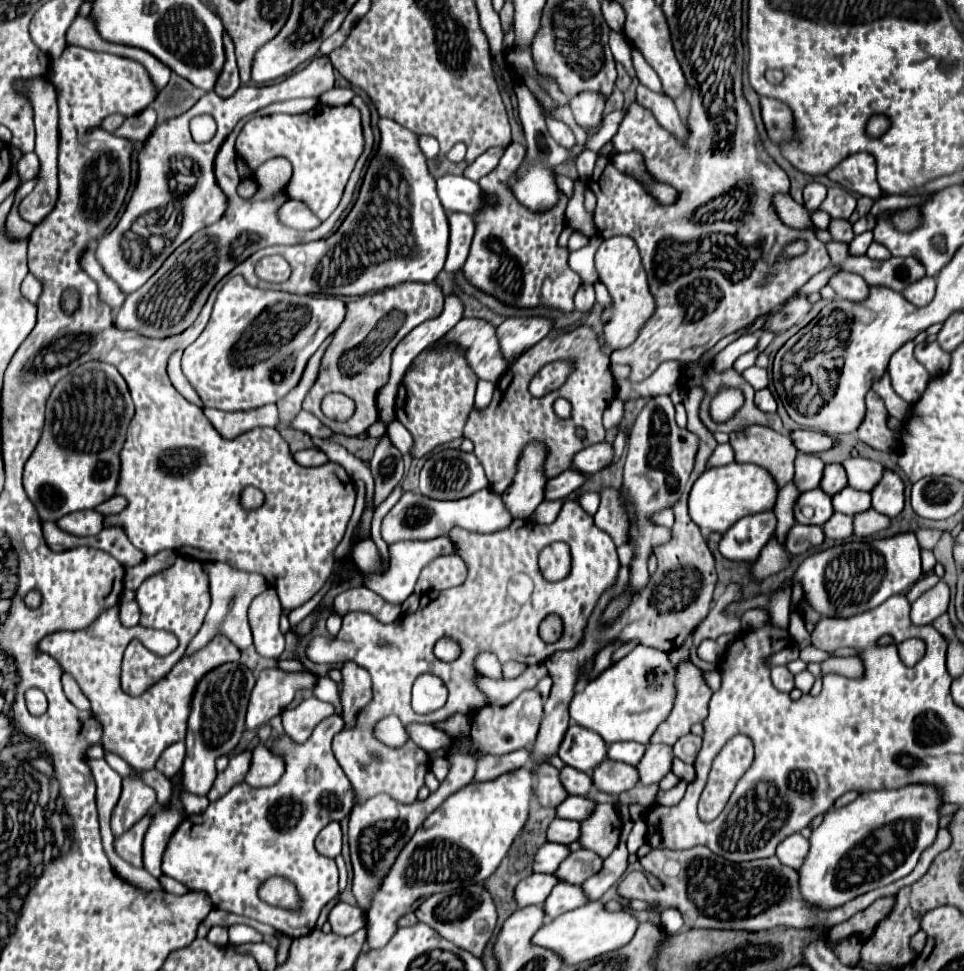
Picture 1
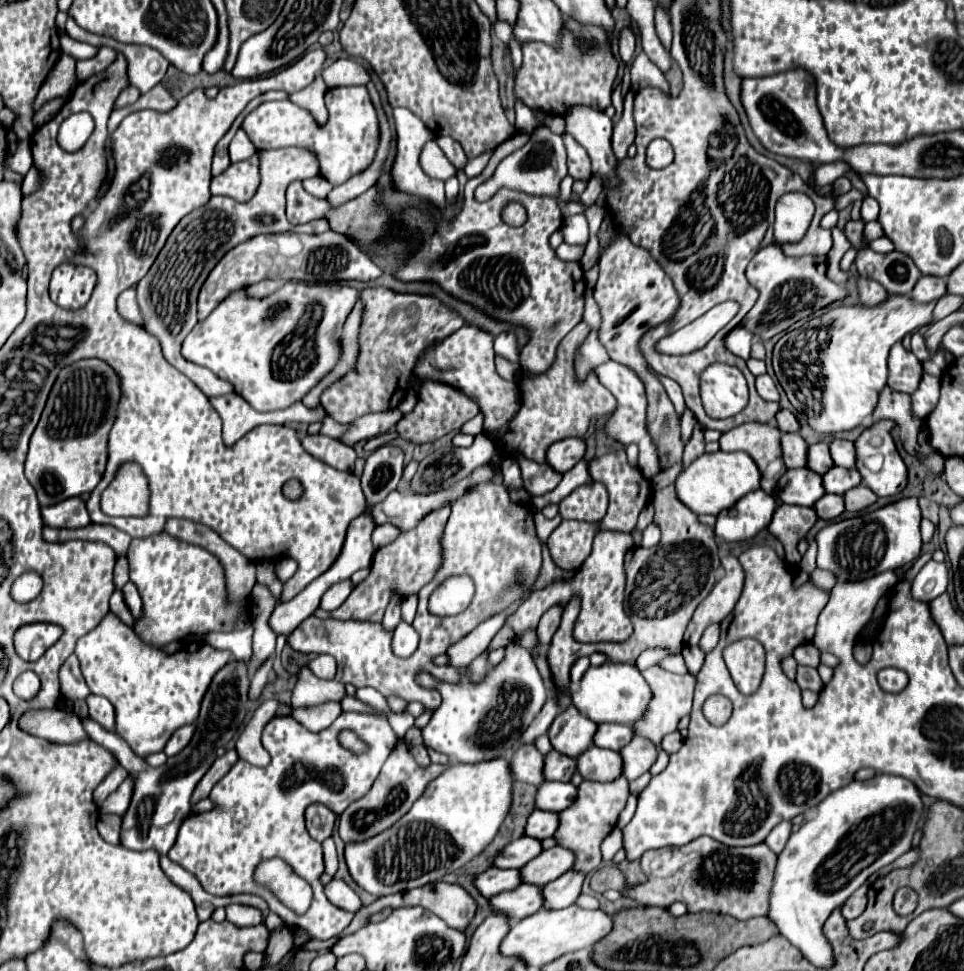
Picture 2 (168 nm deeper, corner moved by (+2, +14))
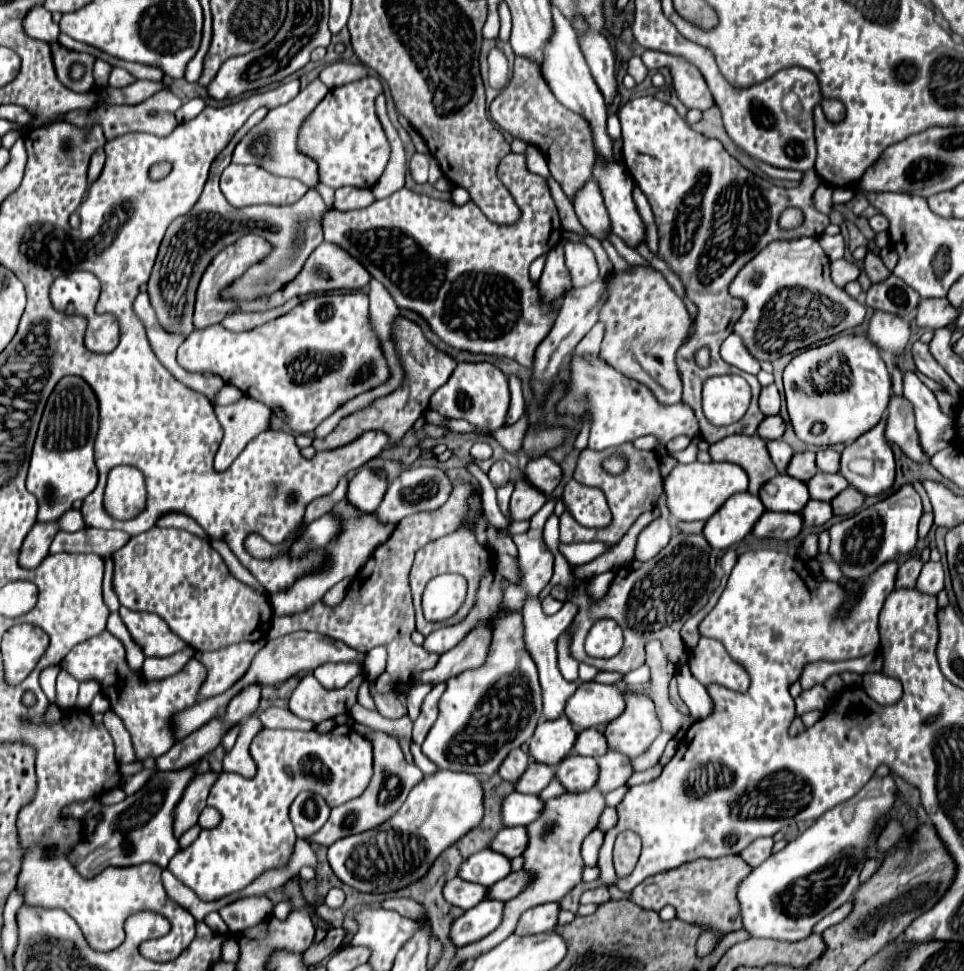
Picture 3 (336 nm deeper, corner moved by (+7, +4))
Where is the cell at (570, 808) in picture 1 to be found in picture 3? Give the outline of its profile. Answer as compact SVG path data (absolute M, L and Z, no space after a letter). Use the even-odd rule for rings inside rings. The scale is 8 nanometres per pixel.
M524 793L508 795L502 811L506 827L530 825L542 813L544 813L544 801L538 795L524 795Z

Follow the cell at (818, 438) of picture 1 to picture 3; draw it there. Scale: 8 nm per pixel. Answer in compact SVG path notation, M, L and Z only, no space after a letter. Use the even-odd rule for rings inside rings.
M772 415L772 417L766 417L764 423L760 423L758 427L758 435L766 441L770 439L780 439L784 435L784 421L780 415Z

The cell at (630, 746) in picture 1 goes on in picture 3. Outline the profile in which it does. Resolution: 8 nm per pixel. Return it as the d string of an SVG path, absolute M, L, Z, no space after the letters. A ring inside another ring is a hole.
M588 729L588 731L582 731L576 739L576 745L574 745L574 751L578 755L588 755L588 757L602 757L608 753L608 741L604 737L604 733L600 729Z

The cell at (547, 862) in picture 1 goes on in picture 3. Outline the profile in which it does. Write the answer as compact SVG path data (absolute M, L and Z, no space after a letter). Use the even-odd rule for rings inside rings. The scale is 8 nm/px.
M492 849L478 851L476 855L464 861L464 867L460 867L460 879L480 883L484 887L492 887L496 881L504 879L510 873L510 859Z

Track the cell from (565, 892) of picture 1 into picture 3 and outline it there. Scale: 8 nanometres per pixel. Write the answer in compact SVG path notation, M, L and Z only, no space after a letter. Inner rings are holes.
M484 899L476 907L468 909L460 919L454 921L450 937L456 947L480 941L490 935L504 917L504 903L496 899Z

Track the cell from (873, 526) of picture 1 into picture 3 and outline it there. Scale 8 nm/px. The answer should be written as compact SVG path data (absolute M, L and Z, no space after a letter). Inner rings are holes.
M854 487L844 489L836 499L832 499L832 507L834 507L834 515L838 517L852 517L864 503L864 495L860 491L856 491Z

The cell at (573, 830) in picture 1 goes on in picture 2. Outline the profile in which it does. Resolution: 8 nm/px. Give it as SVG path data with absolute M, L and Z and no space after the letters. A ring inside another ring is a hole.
M533 811L529 815L529 821L525 825L525 835L533 837L533 839L547 839L555 833L559 821L557 821L557 813L549 813L549 811Z

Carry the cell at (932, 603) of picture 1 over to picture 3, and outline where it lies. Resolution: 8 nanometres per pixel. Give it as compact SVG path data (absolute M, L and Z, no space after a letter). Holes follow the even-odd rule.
M928 561L922 567L916 589L920 593L926 593L926 595L938 595L944 589L944 569L942 569L942 565Z

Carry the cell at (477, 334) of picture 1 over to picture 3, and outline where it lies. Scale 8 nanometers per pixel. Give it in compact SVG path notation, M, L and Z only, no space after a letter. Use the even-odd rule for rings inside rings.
M460 361L456 363L450 379L432 393L430 409L438 411L450 419L464 419L476 427L478 433L488 435L506 425L506 415L510 407L510 391L506 375L488 361Z

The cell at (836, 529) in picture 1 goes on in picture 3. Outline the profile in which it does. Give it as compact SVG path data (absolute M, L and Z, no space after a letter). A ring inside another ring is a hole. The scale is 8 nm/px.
M808 501L808 507L804 507L802 511L802 519L806 525L824 525L832 519L832 515L832 505L824 501Z

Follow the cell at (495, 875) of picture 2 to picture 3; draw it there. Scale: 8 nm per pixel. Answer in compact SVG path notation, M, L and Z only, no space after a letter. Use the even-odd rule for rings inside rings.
M452 879L444 885L444 897L448 903L452 903L456 907L472 909L488 897L488 887L478 885L478 883L470 883L464 879Z

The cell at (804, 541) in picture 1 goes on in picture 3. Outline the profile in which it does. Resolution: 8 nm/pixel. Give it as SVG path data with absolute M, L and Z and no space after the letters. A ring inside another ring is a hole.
M766 511L752 529L756 537L770 537L782 541L798 537L800 531L802 531L802 517L798 513L774 513L774 511Z

